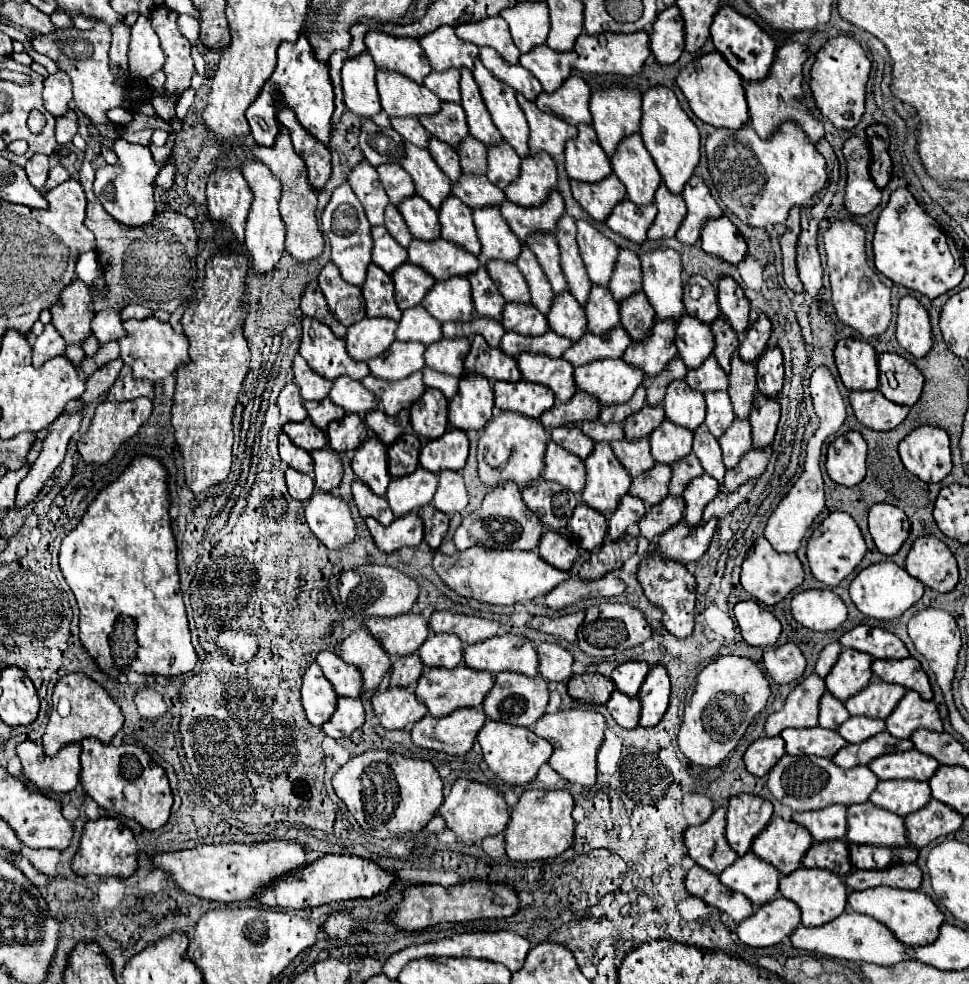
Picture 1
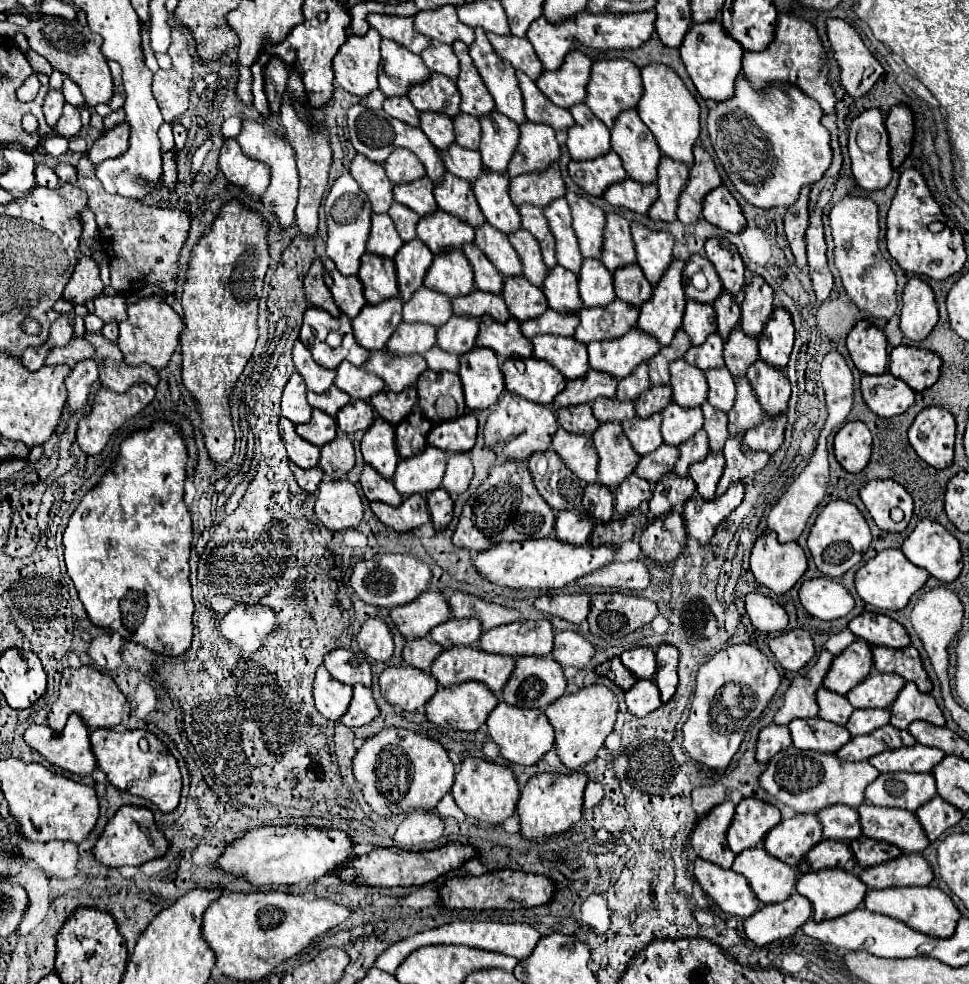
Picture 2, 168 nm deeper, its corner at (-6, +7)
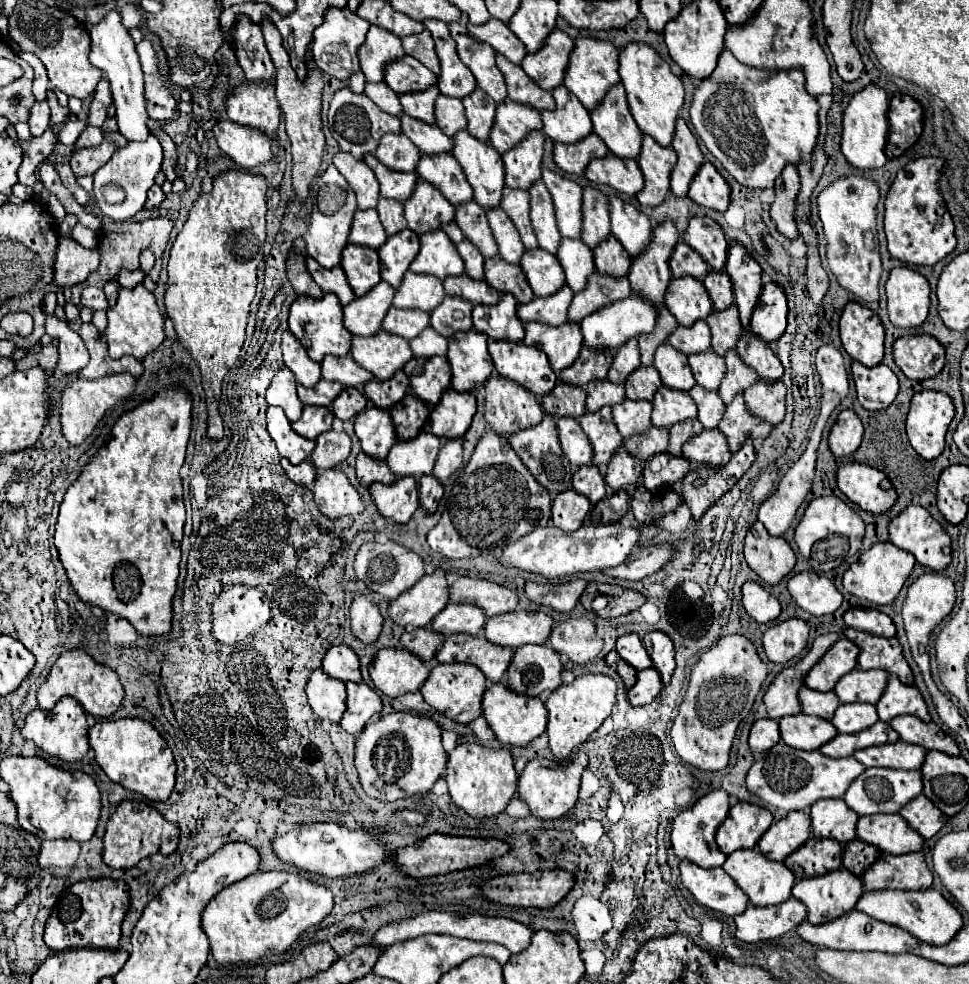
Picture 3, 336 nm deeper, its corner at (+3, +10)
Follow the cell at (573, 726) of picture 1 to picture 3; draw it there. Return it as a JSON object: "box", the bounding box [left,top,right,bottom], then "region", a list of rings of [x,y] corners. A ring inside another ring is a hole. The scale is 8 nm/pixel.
{"box":[544,675,616,759],"region":[[[580,675],[568,685],[560,685],[554,689],[548,699],[544,701],[544,707],[548,709],[548,737],[550,737],[550,749],[558,759],[570,757],[574,747],[582,745],[602,723],[606,717],[610,717],[612,705],[616,701],[616,681],[606,675]]]}

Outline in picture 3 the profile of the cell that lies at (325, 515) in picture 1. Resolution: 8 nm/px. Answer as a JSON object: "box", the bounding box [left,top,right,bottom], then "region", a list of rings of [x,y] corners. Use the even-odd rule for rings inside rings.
{"box":[312,467,364,519],"region":[[[338,467],[318,471],[312,491],[318,509],[328,519],[340,519],[344,515],[356,515],[364,511],[358,491],[350,485],[346,475]]]}

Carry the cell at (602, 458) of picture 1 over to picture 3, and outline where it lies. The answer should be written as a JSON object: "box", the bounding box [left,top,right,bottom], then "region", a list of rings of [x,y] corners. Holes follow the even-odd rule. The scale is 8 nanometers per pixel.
{"box":[580,407,624,465],"region":[[[604,407],[596,413],[582,415],[580,425],[582,425],[584,433],[588,435],[588,439],[592,443],[592,449],[594,449],[592,465],[608,465],[610,459],[614,457],[614,453],[624,443],[622,435],[618,433],[618,427],[612,419],[610,407]]]}

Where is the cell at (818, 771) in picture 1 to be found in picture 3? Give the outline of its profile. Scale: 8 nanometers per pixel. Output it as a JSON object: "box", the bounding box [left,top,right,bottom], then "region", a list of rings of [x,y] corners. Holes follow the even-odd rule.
{"box":[746,741,866,811],"region":[[[784,741],[776,743],[772,749],[760,755],[760,759],[752,765],[746,785],[750,793],[758,795],[764,803],[774,805],[782,811],[806,811],[818,799],[824,797],[842,797],[850,783],[862,775],[866,767],[858,763],[854,757],[846,759],[830,759],[820,751],[796,751],[788,747]]]}

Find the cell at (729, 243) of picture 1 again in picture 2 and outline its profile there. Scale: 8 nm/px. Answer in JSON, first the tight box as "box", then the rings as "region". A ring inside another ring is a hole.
{"box":[703,184,745,234],"region":[[[723,184],[703,198],[703,218],[733,234],[745,228],[745,216],[741,212],[741,206]]]}

